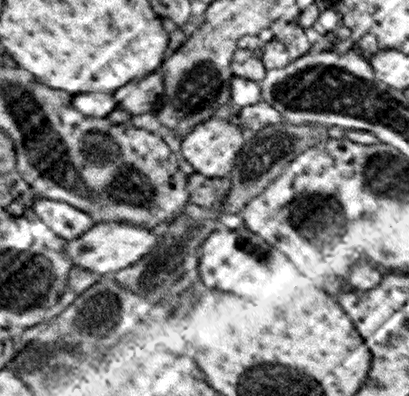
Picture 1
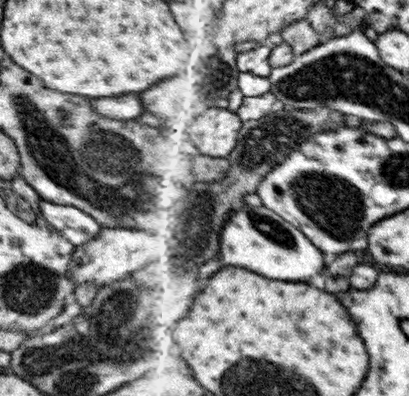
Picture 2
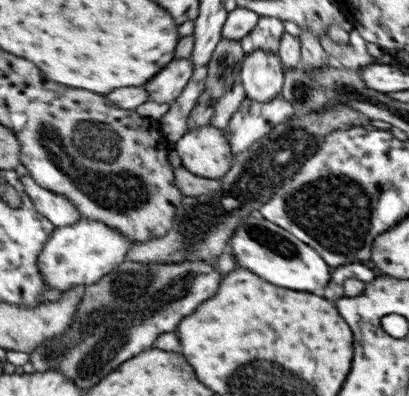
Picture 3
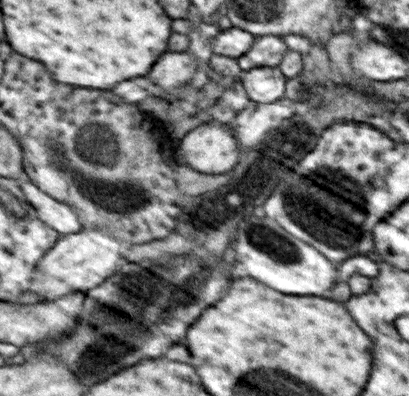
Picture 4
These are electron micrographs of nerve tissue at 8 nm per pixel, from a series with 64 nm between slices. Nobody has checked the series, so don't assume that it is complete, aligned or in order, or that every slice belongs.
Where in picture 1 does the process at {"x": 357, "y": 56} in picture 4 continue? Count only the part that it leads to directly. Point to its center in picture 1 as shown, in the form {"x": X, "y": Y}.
{"x": 392, "y": 68}

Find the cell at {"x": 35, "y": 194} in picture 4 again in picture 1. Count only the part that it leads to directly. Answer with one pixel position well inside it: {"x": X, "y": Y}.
{"x": 67, "y": 222}

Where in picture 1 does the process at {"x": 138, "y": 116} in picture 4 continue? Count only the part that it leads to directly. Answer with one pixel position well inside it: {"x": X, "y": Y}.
{"x": 116, "y": 173}

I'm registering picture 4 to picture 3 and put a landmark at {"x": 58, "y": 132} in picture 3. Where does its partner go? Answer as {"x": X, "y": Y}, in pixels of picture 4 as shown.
{"x": 62, "y": 137}

